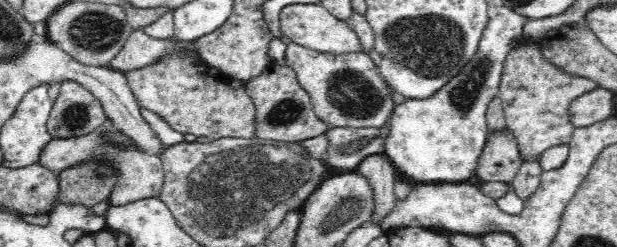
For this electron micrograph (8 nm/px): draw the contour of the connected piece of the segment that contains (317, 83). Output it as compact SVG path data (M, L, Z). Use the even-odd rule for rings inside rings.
M291 42L286 46L285 60L310 95L315 115L331 127L385 127L397 108L393 100L394 89L387 84L380 68L367 53L327 54Z

